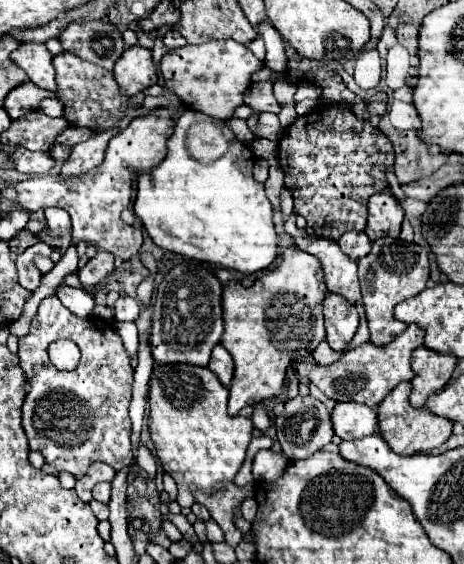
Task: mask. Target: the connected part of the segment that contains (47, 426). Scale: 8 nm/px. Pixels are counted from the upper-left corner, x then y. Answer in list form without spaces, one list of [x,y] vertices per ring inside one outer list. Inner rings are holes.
[[[48,296],[40,302],[38,314],[30,322],[28,336],[20,338],[18,356],[20,356],[20,366],[28,382],[32,384],[32,390],[24,398],[24,406],[22,406],[22,424],[30,442],[30,450],[42,452],[42,456],[50,466],[54,466],[58,472],[70,472],[74,478],[86,476],[88,468],[94,462],[104,462],[114,470],[134,464],[130,452],[132,422],[128,416],[134,368],[130,366],[130,358],[122,344],[122,338],[118,336],[118,332],[112,328],[110,322],[96,320],[96,318],[78,318],[68,308],[64,308],[56,296]],[[58,338],[68,338],[74,342],[78,340],[82,358],[72,372],[58,370],[48,358],[48,344]]]

